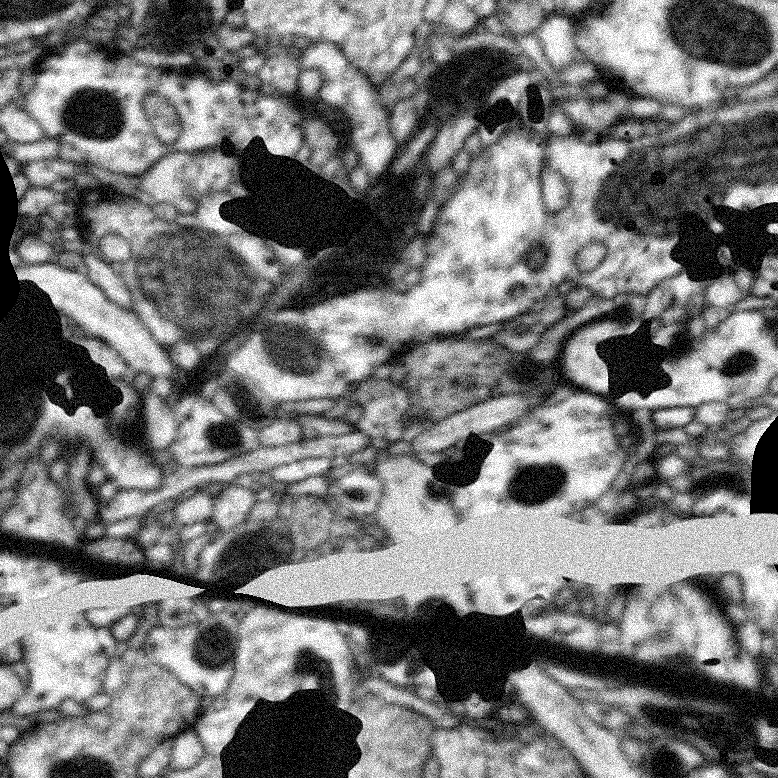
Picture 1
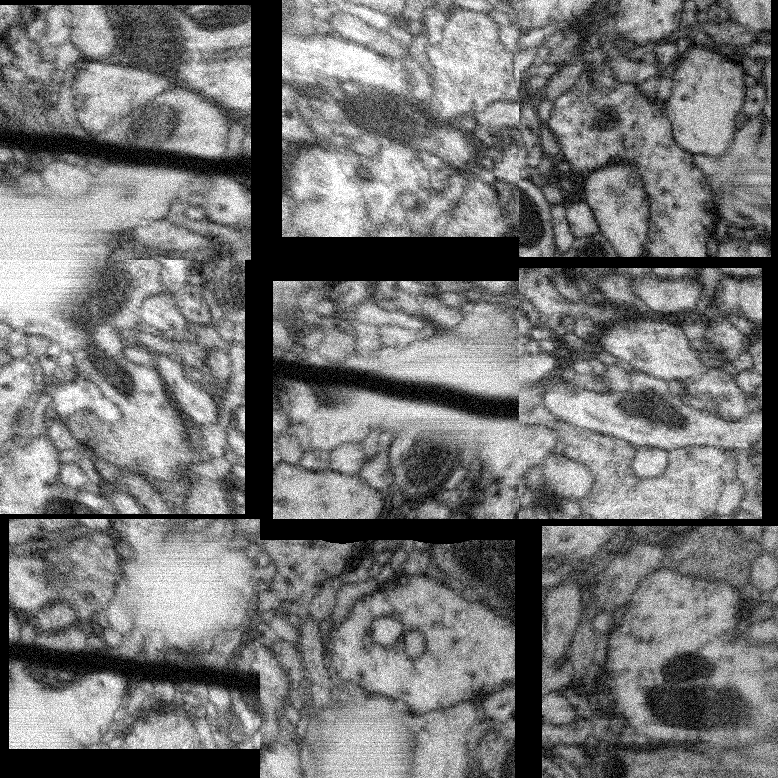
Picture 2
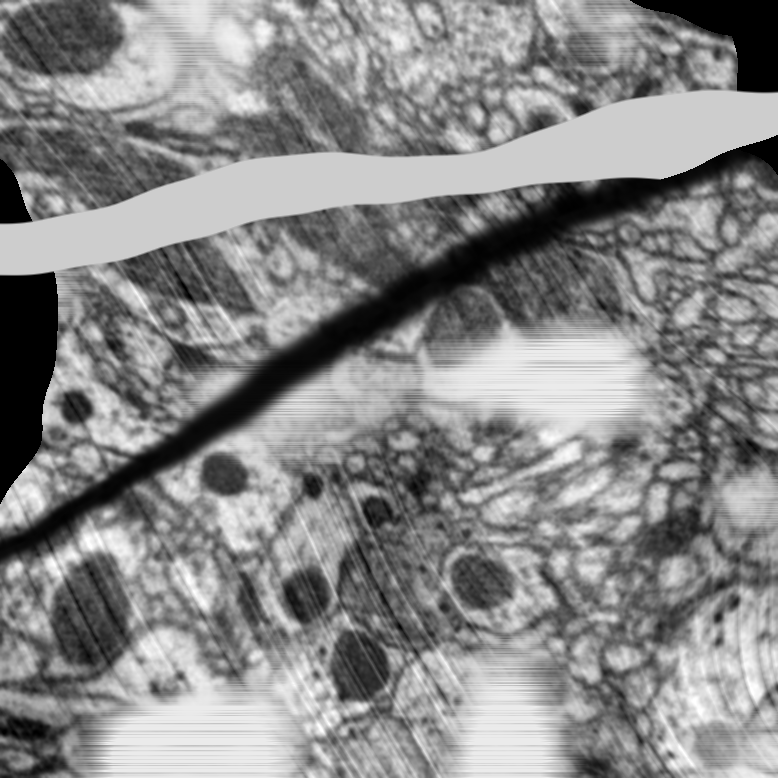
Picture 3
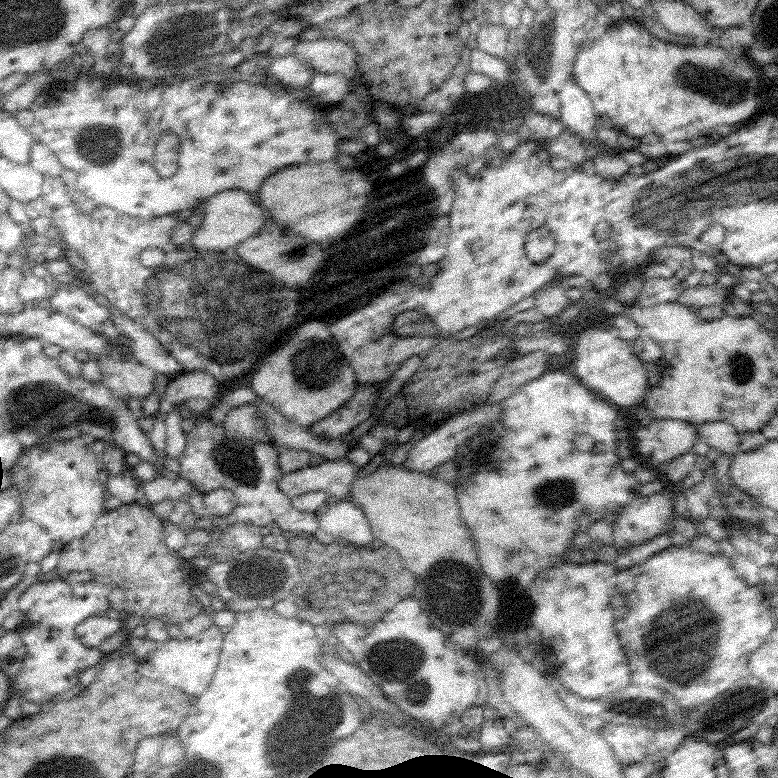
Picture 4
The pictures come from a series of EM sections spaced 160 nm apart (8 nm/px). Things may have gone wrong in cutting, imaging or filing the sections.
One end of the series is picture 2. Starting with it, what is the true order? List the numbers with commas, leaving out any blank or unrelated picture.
2, 4, 1, 3

